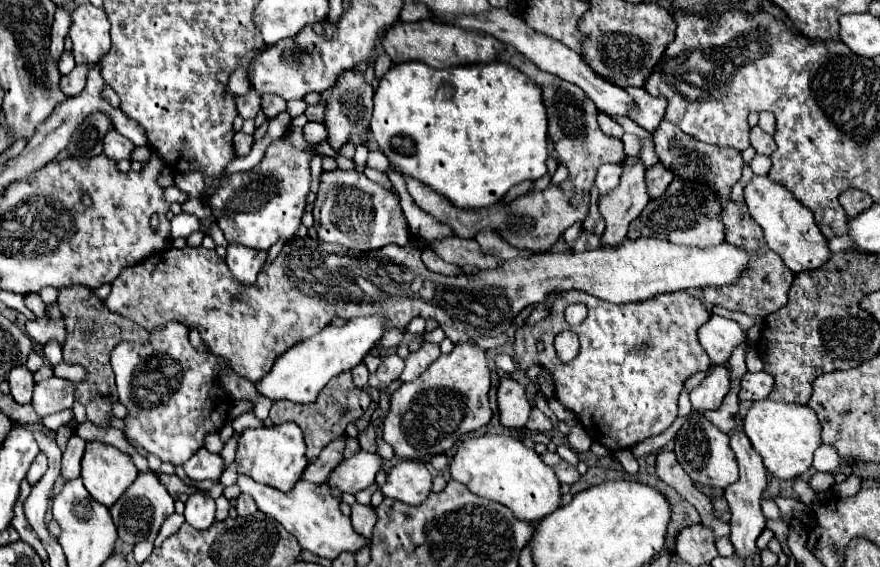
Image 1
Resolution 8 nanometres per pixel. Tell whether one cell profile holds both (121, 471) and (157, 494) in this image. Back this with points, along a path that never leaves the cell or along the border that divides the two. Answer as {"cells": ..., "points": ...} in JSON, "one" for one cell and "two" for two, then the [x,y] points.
{"cells":"two","points":[[109,509],[136,481],[139,472]]}

